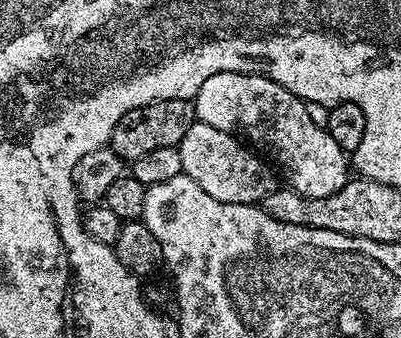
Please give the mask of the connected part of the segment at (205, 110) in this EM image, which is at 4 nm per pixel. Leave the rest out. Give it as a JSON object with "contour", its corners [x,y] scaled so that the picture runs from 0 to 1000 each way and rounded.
{"contour":[[[541,213],[541,225],[521,225],[511,249],[481,293],[486,346],[494,358],[521,367],[531,379],[551,379],[579,391],[608,385],[626,408],[656,408],[666,396],[666,420],[696,453],[716,515],[726,524],[723,559],[738,562],[756,586],[815,586],[870,533],[868,447],[840,438],[830,402],[803,373],[781,367],[778,349],[763,328],[763,302],[721,272],[701,249],[671,237],[658,219],[594,219],[591,213]]]}

